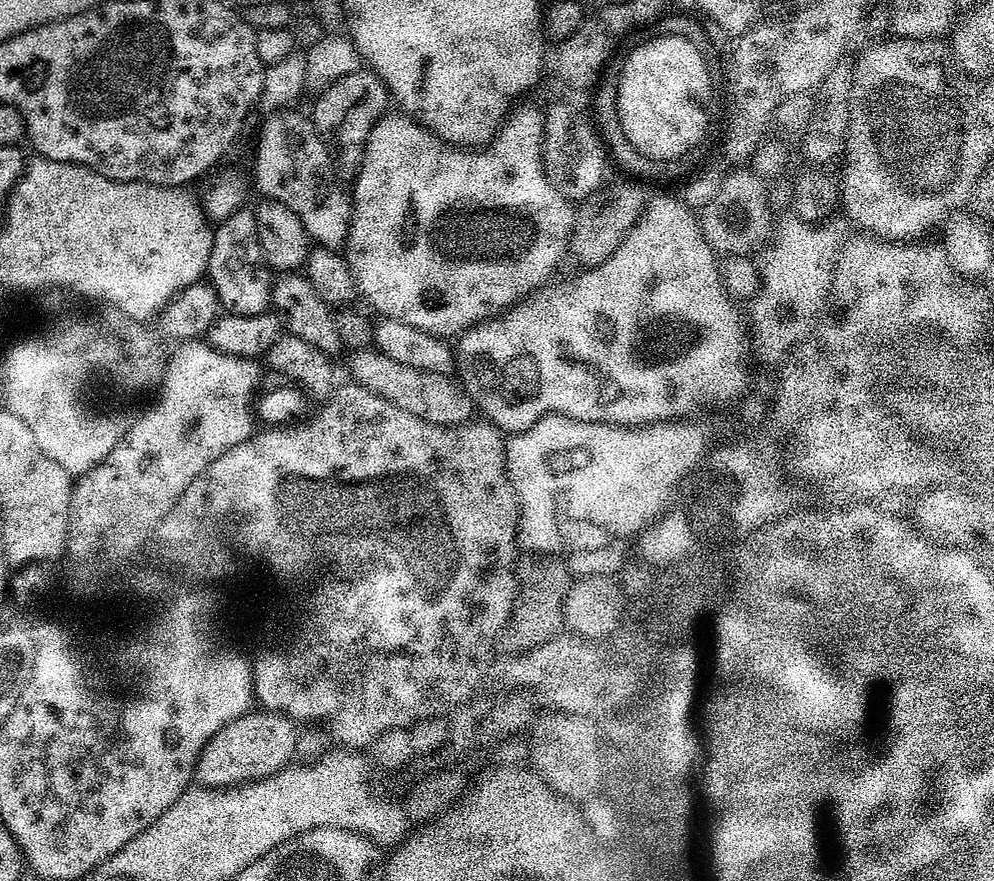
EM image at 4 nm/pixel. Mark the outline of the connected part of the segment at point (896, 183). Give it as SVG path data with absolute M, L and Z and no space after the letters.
M852 148L852 156L842 156L844 177L839 177L842 214L857 228L857 233L867 234L886 244L915 245L924 242L937 228L943 229L948 221L969 207L964 200L936 200L914 196L902 178L886 164L880 148Z

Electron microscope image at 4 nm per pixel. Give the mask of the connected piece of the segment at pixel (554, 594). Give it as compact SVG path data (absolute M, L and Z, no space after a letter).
M532 558L529 564L519 569L518 592L516 608L512 611L512 621L504 629L500 637L498 652L504 656L518 658L522 653L535 648L547 648L553 640L565 629L564 600L574 583L574 576L568 573L568 568L560 558Z

